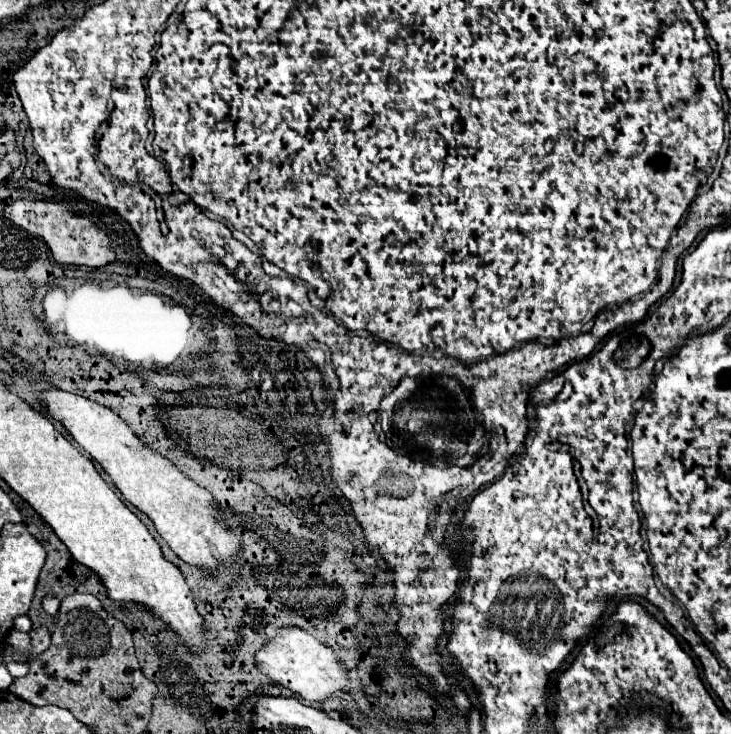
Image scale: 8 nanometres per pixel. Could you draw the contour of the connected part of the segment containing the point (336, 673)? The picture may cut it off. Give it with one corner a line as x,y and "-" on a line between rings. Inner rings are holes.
279,627
275,637
267,641
261,649
255,651
255,665
261,673
265,673
277,685
291,689
307,701
323,701
335,697
337,693
347,691
349,681
345,675
345,667
335,659
333,649
319,643
315,637
305,633
299,627

